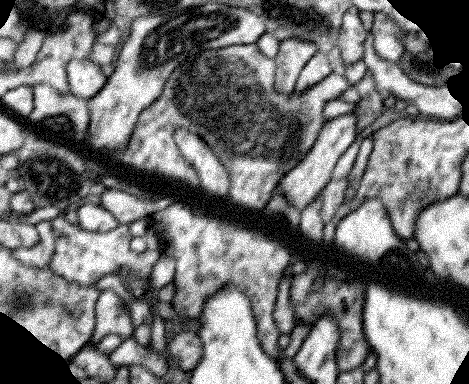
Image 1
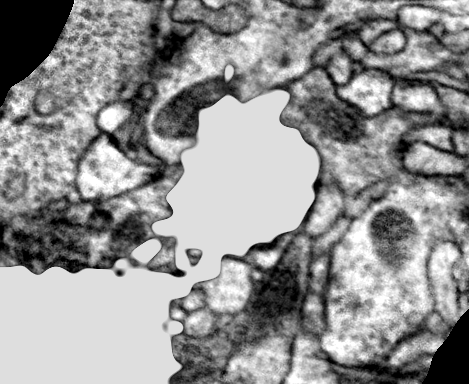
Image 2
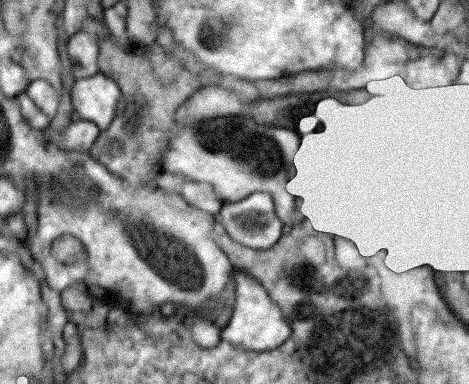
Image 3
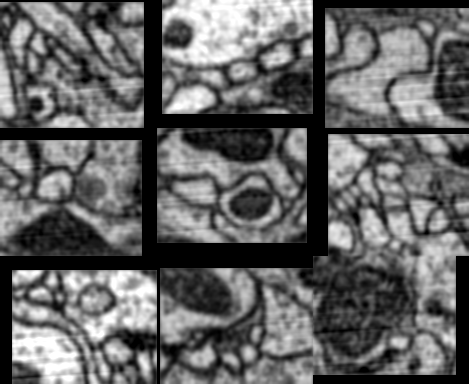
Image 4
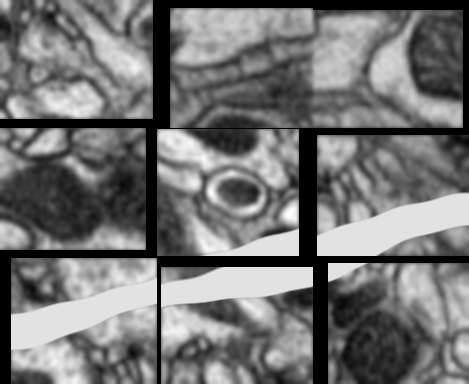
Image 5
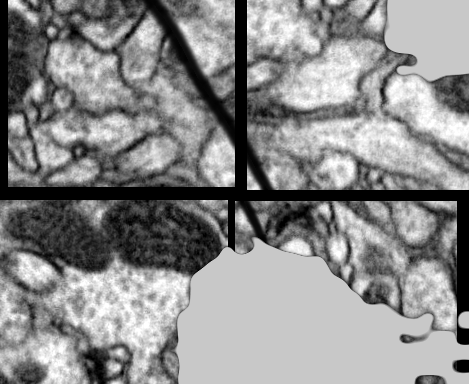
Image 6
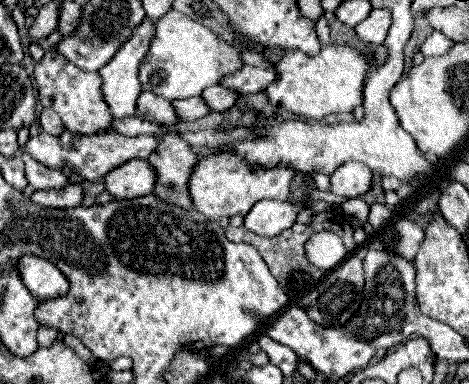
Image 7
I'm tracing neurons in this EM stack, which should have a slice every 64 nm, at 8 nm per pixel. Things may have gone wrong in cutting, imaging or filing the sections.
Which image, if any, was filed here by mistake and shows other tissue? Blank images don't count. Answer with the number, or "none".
1

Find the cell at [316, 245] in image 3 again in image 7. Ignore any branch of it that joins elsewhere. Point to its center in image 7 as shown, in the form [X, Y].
[326, 251]

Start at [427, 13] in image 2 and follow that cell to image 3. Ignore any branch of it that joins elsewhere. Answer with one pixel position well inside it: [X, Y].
[13, 81]

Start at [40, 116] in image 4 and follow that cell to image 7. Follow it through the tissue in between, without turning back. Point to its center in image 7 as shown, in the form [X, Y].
[52, 124]

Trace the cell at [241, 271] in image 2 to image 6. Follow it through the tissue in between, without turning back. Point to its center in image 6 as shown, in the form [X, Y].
[337, 173]

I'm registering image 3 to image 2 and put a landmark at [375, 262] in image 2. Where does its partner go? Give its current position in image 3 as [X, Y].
[255, 36]

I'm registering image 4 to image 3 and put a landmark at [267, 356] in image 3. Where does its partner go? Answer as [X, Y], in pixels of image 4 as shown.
[308, 356]

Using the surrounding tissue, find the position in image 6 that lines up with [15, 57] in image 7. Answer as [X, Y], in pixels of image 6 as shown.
[29, 38]

